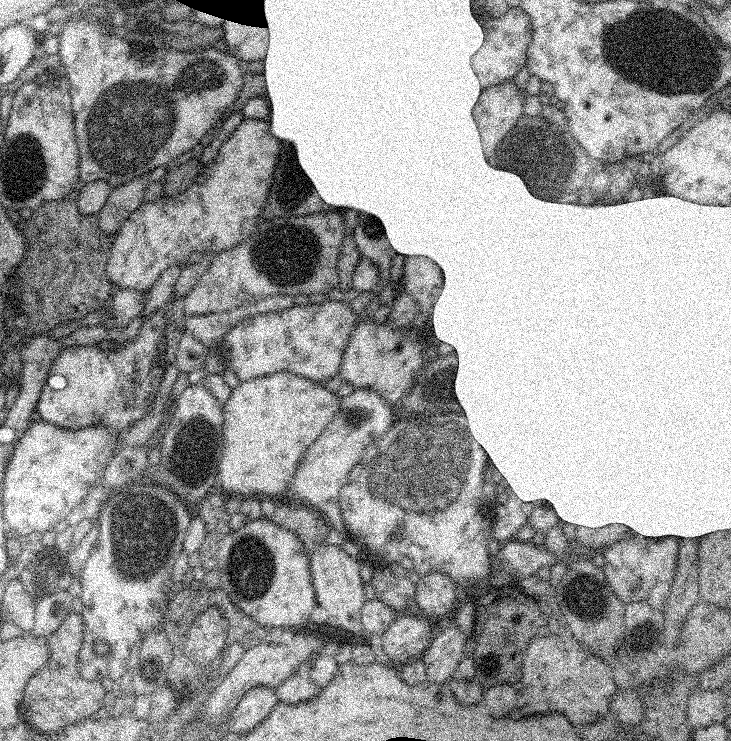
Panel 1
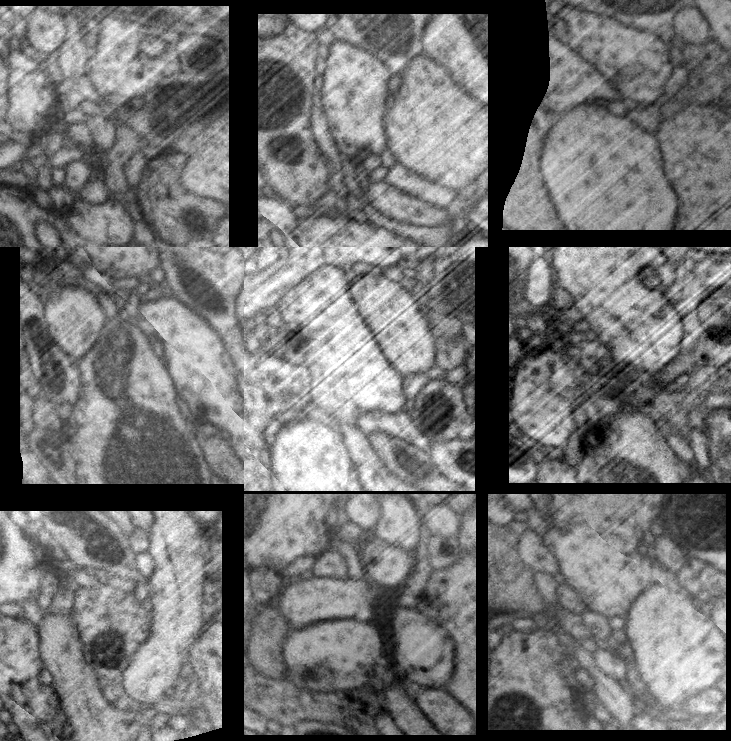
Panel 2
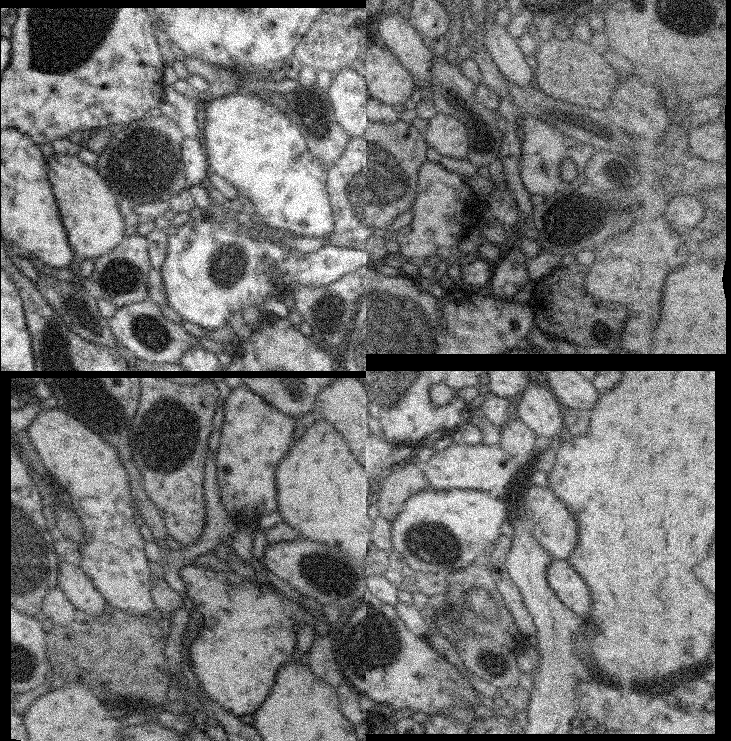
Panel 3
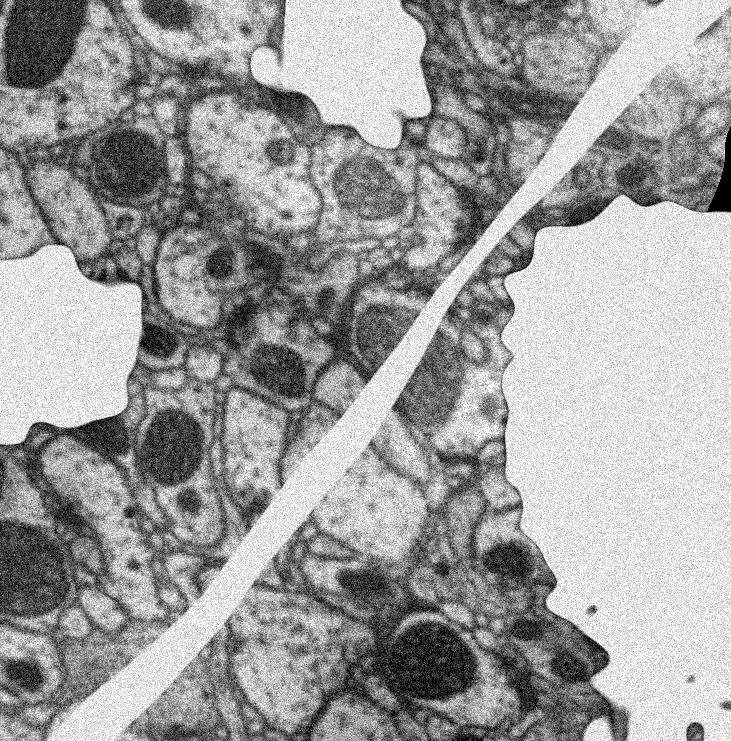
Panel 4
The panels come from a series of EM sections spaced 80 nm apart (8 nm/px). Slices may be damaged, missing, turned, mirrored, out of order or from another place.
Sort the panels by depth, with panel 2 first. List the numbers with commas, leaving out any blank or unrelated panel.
2, 4, 3, 1

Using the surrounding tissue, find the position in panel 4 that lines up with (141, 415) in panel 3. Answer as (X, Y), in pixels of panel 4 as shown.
(146, 427)

